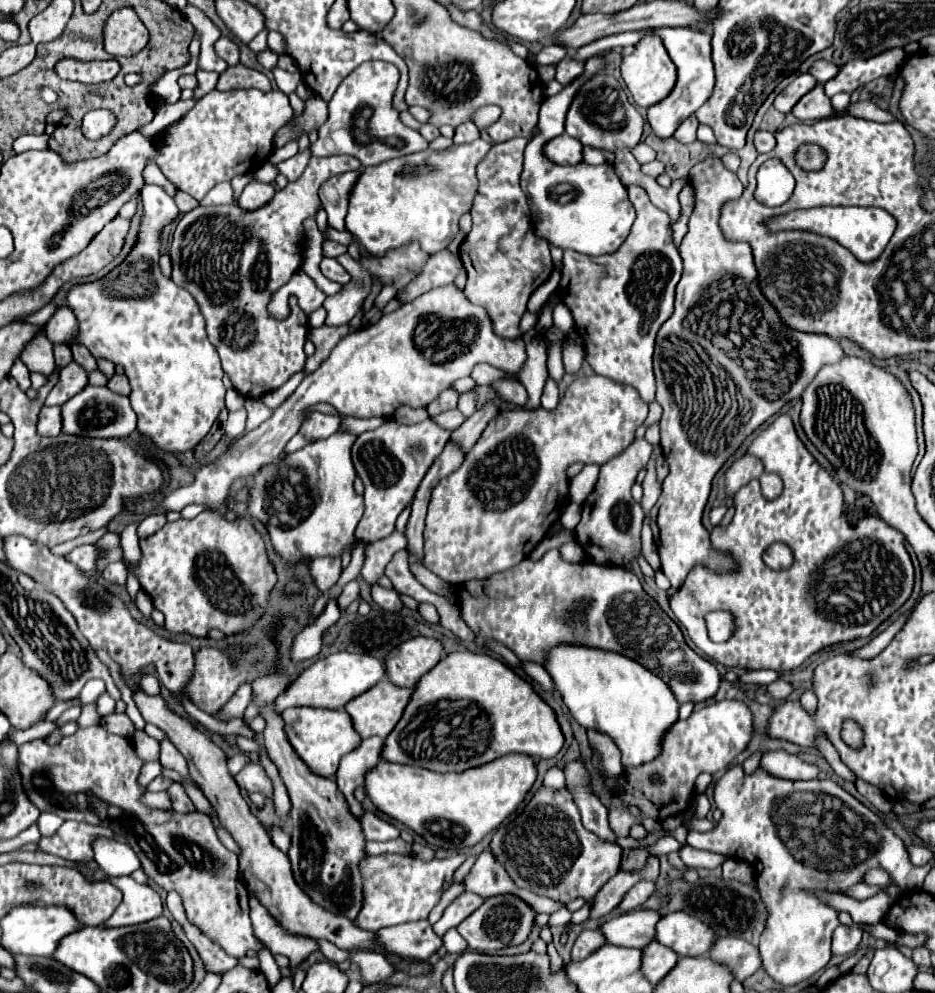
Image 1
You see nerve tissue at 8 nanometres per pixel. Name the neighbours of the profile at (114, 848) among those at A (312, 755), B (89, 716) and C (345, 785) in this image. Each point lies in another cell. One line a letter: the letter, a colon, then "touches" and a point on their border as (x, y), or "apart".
A: apart
B: apart
C: apart

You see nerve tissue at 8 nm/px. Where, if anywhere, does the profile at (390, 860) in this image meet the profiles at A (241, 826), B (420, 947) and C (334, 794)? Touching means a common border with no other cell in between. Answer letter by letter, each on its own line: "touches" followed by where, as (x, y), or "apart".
A: touches (363, 928)
B: touches (401, 923)
C: touches (362, 888)

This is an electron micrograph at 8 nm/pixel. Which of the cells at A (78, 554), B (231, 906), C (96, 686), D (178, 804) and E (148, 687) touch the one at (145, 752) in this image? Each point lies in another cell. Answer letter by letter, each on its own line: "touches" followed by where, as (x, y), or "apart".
A: apart
B: touches (135, 751)
C: apart
D: apart
E: apart

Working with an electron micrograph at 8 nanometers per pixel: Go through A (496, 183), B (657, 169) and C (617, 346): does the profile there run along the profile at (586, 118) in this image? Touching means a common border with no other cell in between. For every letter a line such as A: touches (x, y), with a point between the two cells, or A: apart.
A: apart
B: touches (646, 174)
C: touches (652, 202)

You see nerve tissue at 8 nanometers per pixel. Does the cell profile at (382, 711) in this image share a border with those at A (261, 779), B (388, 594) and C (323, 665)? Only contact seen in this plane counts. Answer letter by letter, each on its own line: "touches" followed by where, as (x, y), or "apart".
A: apart
B: apart
C: touches (363, 693)

